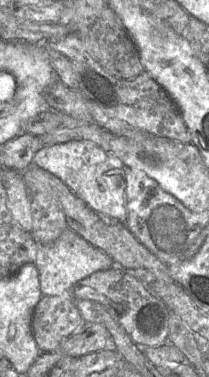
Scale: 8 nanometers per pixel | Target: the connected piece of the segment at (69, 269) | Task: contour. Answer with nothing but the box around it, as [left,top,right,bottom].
[35,229,114,300]

